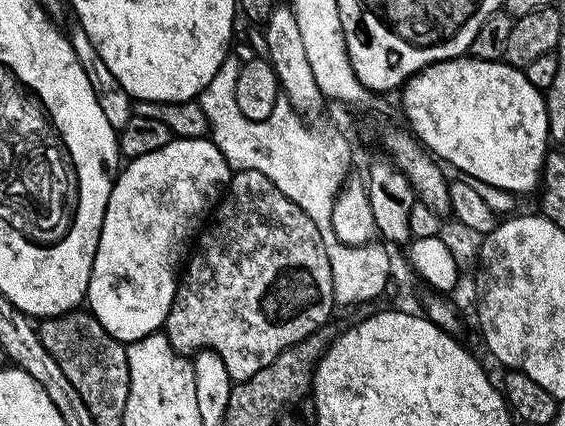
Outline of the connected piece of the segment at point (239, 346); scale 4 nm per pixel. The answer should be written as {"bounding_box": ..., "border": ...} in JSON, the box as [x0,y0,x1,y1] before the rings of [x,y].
{"bounding_box":[162,169,334,382],"border":[[[241,169],[233,172],[207,229],[208,233],[199,234],[196,254],[194,249],[192,262],[191,257],[187,262],[188,270],[186,265],[179,278],[176,298],[162,329],[168,334],[168,342],[174,351],[195,355],[201,349],[212,349],[222,357],[233,382],[245,381],[250,375],[258,375],[266,363],[274,363],[282,351],[294,347],[306,339],[306,335],[333,320],[334,287],[330,259],[314,219],[310,219],[302,207],[286,199],[286,195],[282,195],[262,171]]]}

